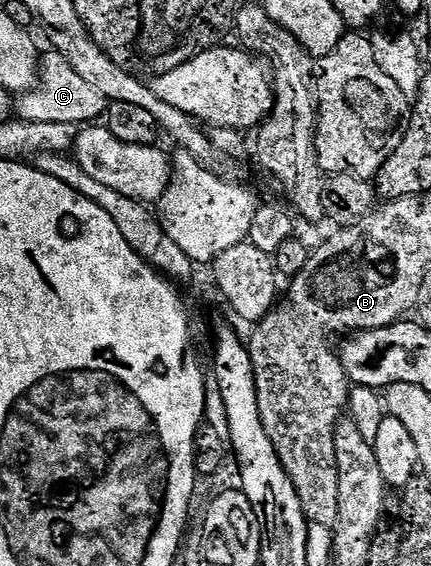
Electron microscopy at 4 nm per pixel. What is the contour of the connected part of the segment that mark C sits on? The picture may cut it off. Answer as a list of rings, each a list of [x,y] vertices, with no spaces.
[[[48,49],[41,58],[37,85],[26,91],[18,99],[17,114],[24,122],[49,124],[50,122],[73,122],[76,124],[91,124],[102,119],[107,113],[108,101],[97,88],[91,87],[87,81],[77,76],[73,64],[65,56],[54,49]]]

